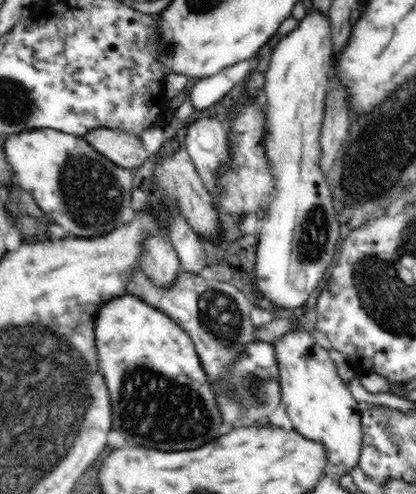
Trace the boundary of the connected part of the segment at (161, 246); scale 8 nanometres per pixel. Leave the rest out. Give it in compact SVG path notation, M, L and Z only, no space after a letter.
M160 232L150 233L145 238L139 266L158 287L169 287L182 270L173 244Z

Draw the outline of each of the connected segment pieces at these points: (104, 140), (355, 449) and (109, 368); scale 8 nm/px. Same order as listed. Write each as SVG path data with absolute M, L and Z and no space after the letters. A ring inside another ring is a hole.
M96 127L83 137L111 162L130 170L142 166L150 156L140 138L122 130Z
M292 329L272 343L276 361L278 361L278 371L280 371L281 402L286 406L285 410L292 421L292 427L305 438L324 443L326 462L334 466L334 472L340 478L359 464L364 433L361 428L361 412L358 409L358 402L354 400L349 386L338 376L328 351L316 343L310 331Z
M131 293L120 295L108 299L102 303L102 306L97 310L95 318L94 334L96 334L96 348L98 359L100 360L100 372L104 374L104 380L106 380L106 386L110 390L110 400L112 400L112 429L124 434L124 438L128 442L134 442L134 444L140 444L140 446L148 446L148 448L156 448L156 450L194 450L196 446L202 446L202 444L208 444L212 442L220 432L220 414L218 414L218 406L216 406L216 395L212 391L212 386L209 379L200 363L198 353L195 351L195 344L190 338L190 335L181 327L178 326L166 313L162 312L156 307L150 306L145 300L138 299Z

